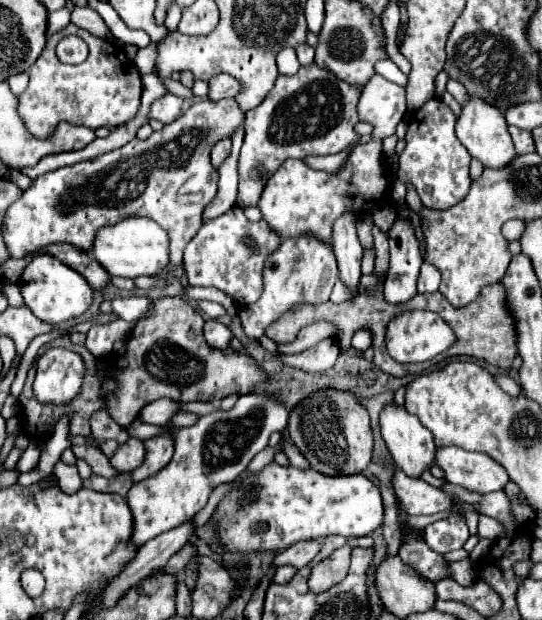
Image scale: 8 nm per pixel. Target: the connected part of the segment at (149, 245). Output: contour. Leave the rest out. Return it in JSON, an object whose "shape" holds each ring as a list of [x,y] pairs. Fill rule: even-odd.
{"shape":[[[127,217],[115,225],[101,227],[95,233],[91,253],[109,275],[129,279],[141,275],[159,275],[167,269],[169,263],[169,237],[165,237],[165,231],[155,221],[149,221],[145,217]]]}

